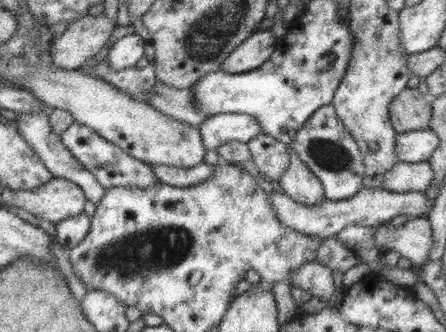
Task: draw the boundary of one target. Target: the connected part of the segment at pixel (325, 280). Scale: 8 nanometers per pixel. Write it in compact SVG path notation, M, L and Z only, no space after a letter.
M311 261L301 265L300 267L294 268L292 273L289 275L288 281L290 282L291 286L297 286L297 288L307 290L311 296L317 296L321 301L326 302L325 307L329 307L327 302L329 302L329 300L333 300L333 292L341 291L336 290L333 287L333 277L331 273L332 270L328 267L317 263L317 261Z

